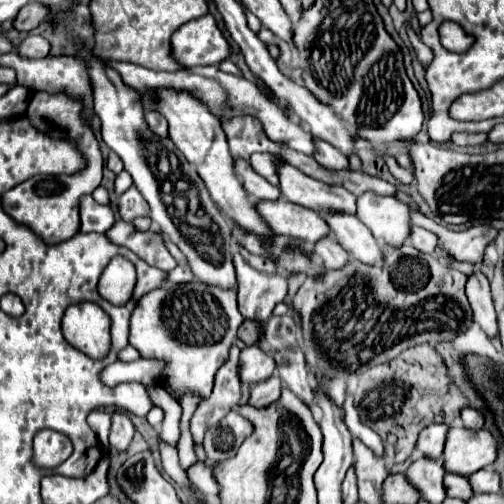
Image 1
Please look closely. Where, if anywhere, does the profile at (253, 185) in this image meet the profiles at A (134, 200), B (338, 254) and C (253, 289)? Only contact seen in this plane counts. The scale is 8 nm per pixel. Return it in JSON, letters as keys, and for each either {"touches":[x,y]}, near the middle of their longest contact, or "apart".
{"A":"apart","B":"apart","C":"apart"}

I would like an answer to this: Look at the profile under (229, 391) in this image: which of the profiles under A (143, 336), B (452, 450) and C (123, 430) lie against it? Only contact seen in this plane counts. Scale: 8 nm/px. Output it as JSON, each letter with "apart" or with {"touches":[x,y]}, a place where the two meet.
{"A":{"touches":[218,370]},"B":"apart","C":"apart"}

